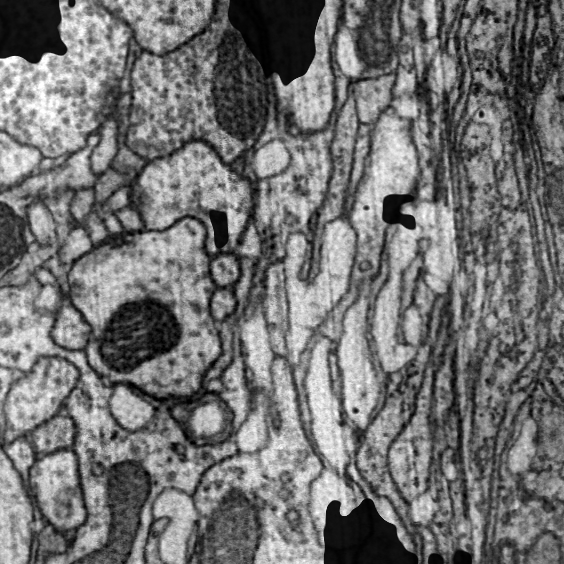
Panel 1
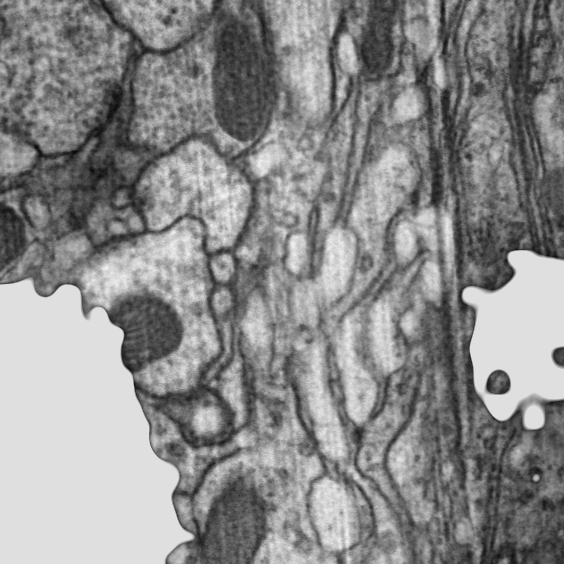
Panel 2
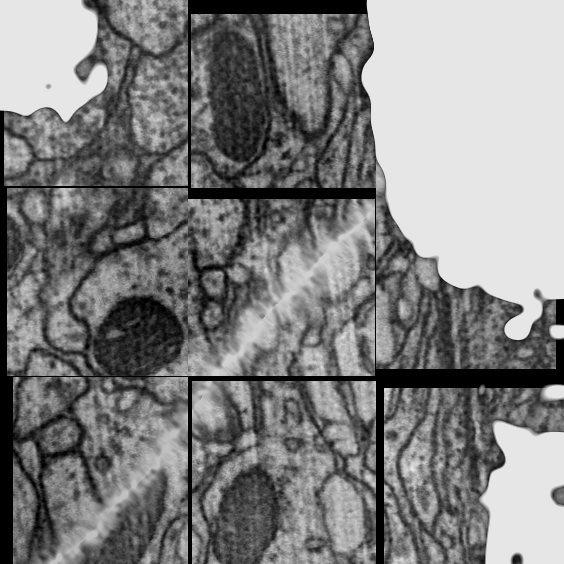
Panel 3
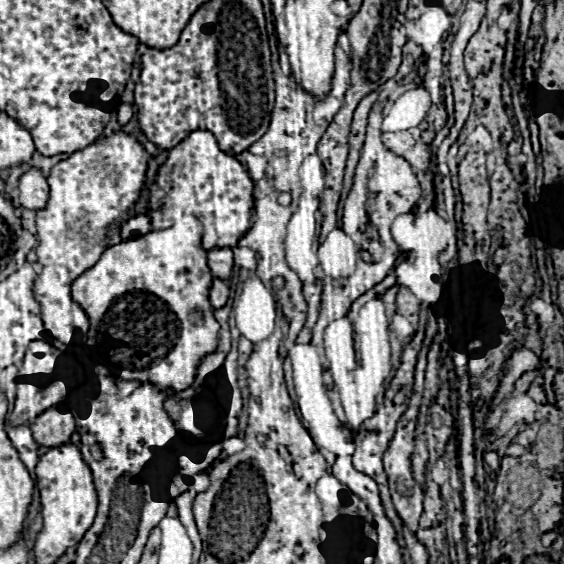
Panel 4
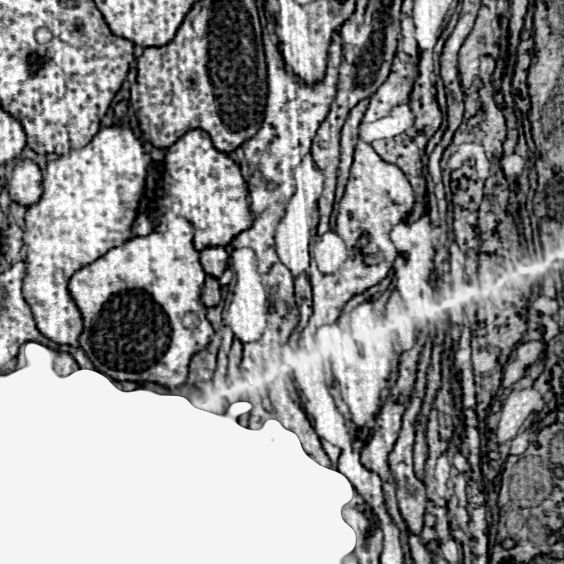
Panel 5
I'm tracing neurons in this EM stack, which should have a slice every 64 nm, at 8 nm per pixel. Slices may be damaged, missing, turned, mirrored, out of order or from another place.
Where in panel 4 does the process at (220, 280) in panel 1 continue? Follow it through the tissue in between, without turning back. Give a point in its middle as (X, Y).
(220, 260)

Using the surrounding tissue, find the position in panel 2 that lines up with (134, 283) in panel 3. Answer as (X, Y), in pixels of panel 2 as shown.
(134, 276)

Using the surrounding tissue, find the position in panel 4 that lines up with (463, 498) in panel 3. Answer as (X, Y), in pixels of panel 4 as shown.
(449, 494)

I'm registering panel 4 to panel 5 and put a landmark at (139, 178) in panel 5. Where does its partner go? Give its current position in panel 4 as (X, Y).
(146, 176)

